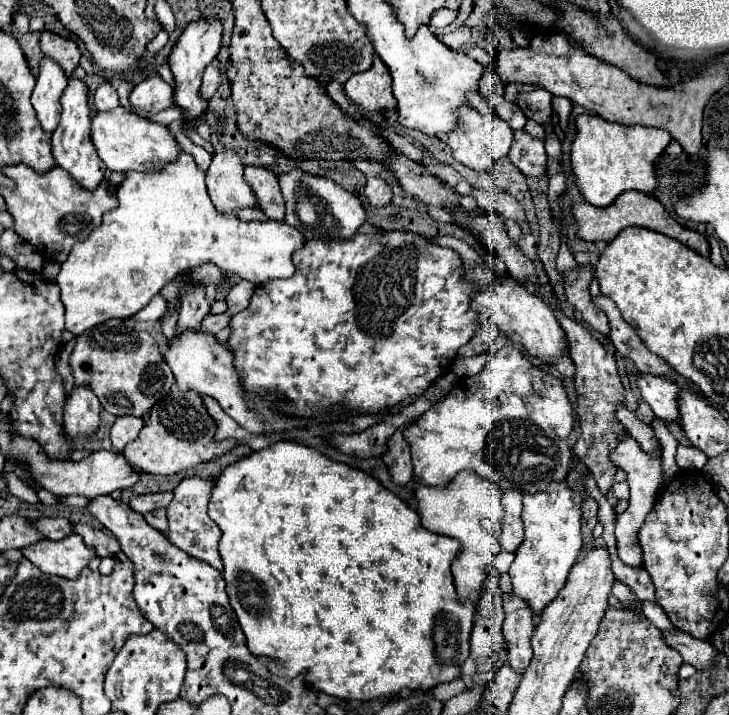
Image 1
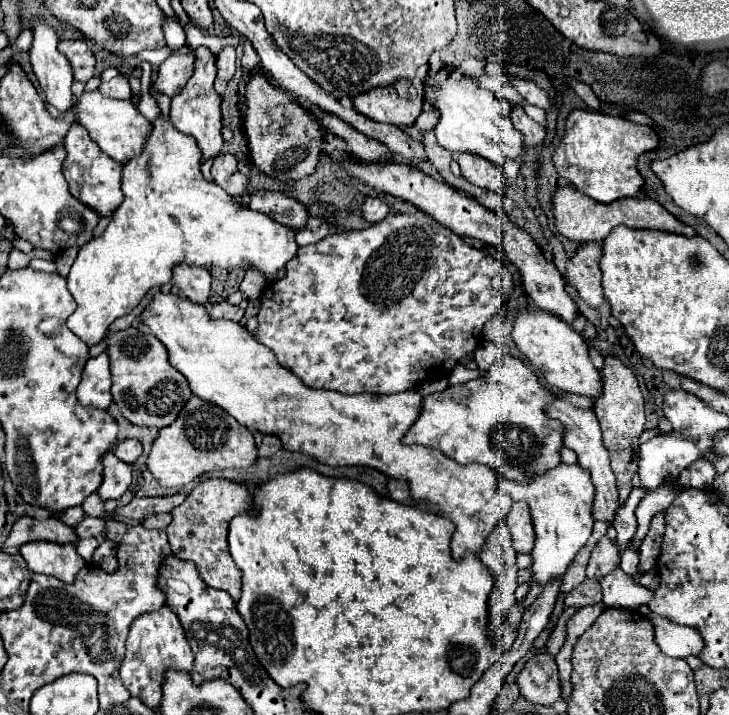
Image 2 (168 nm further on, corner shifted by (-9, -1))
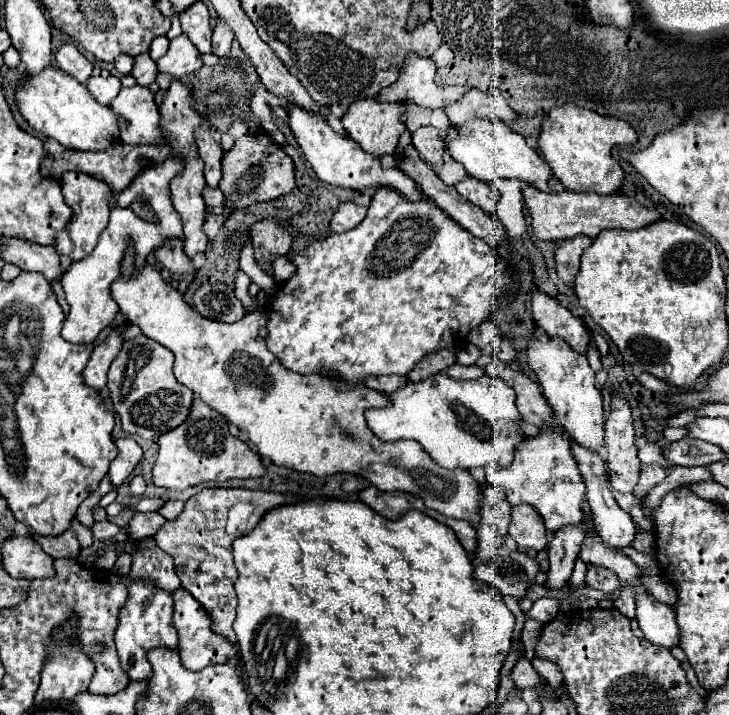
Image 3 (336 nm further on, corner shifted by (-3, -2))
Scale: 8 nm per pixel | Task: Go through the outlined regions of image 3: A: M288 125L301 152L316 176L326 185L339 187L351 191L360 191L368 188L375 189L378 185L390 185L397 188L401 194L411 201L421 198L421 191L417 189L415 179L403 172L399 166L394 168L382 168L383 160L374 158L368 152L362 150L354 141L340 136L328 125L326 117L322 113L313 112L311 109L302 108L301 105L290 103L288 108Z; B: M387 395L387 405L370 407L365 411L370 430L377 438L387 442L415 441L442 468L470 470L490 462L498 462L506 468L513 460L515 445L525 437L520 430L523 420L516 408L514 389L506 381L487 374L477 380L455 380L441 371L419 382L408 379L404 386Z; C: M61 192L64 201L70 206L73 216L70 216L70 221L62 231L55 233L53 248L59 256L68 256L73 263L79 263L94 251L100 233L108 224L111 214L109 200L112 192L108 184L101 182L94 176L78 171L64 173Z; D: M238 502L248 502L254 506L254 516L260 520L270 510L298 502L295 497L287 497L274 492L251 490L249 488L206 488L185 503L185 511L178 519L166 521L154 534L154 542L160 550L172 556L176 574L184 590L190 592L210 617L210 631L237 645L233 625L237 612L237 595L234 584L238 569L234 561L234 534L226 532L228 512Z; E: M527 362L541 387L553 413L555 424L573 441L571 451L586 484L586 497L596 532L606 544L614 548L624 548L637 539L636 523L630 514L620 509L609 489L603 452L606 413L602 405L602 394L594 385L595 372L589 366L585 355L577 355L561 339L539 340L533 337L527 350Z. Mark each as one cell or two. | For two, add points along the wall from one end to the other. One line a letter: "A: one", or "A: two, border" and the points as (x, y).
A: one
B: one
C: one
D: one
E: two, border (573, 443), (575, 442), (589, 451), (601, 453)

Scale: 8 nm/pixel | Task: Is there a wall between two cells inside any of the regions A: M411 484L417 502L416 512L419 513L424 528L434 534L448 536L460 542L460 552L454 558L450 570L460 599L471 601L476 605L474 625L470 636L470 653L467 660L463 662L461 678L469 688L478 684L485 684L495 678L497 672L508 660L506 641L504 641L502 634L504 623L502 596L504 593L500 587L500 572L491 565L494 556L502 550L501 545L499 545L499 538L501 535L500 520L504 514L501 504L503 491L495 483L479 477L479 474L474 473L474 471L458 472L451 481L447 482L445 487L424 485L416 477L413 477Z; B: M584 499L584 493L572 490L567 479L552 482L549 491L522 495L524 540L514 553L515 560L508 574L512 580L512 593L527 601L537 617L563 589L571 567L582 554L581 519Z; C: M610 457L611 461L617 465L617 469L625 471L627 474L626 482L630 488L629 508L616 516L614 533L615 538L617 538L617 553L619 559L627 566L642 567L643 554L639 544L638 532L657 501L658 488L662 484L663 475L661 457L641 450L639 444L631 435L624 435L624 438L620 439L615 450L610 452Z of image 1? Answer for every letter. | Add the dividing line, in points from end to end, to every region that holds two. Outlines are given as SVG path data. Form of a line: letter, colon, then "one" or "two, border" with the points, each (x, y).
A: two, border (491, 565), (482, 583), (482, 590), (476, 605)
B: one
C: one

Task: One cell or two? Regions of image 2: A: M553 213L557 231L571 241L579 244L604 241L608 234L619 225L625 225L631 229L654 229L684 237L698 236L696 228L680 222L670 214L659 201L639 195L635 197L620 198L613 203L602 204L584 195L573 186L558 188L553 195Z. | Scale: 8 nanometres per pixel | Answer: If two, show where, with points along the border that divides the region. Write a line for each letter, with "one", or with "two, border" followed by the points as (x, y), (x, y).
A: one

